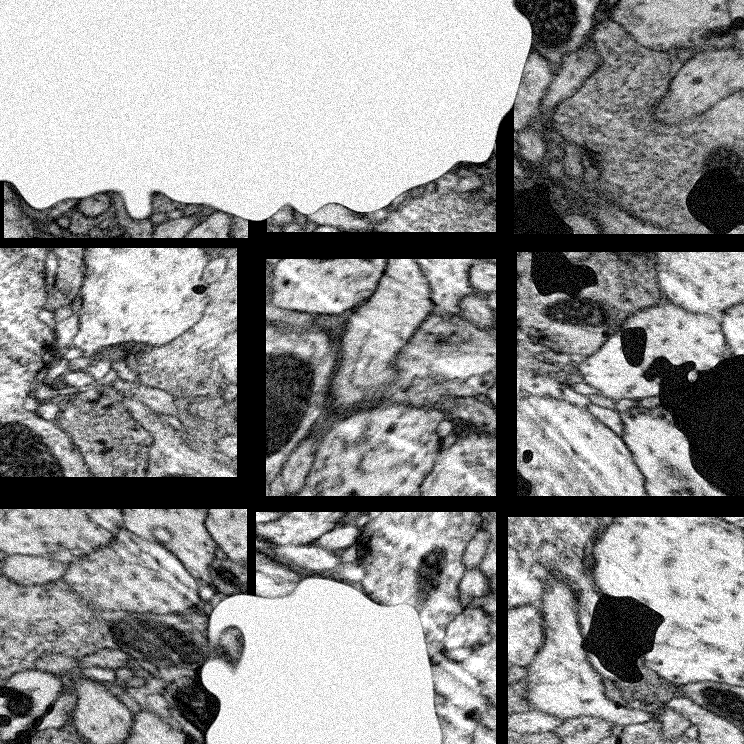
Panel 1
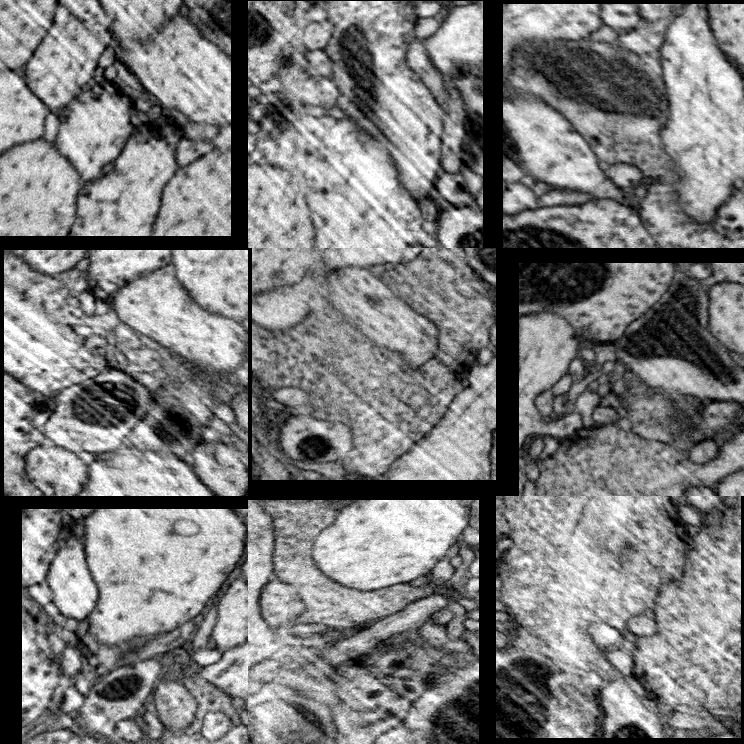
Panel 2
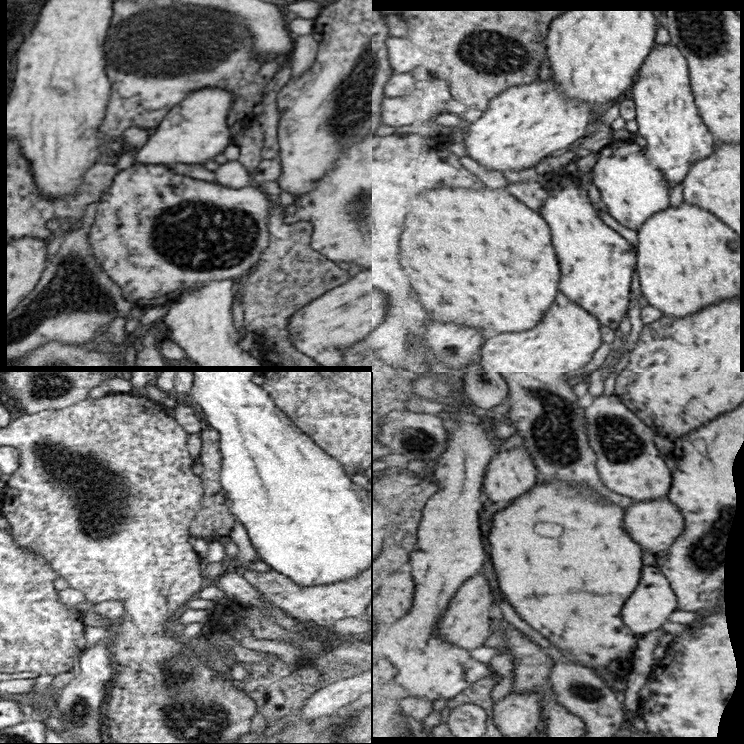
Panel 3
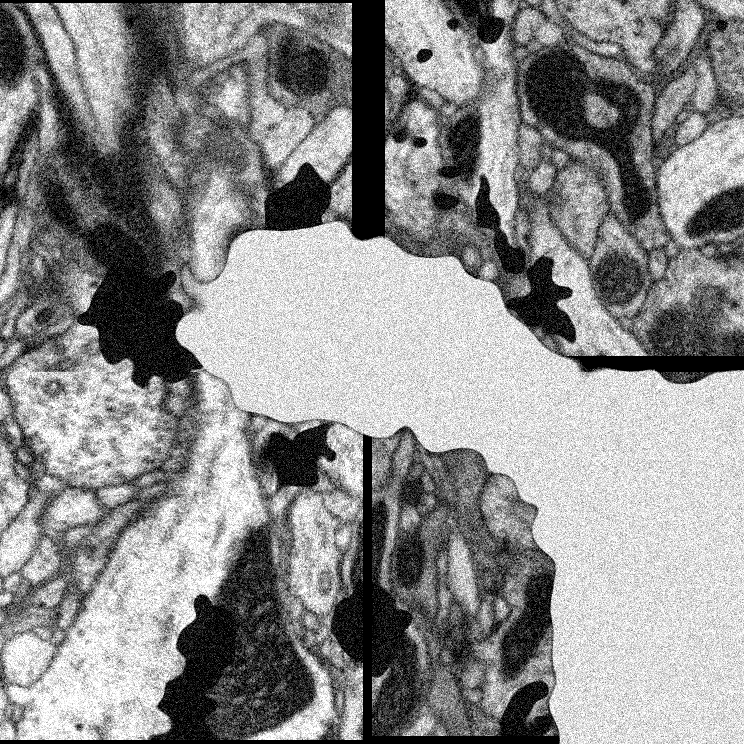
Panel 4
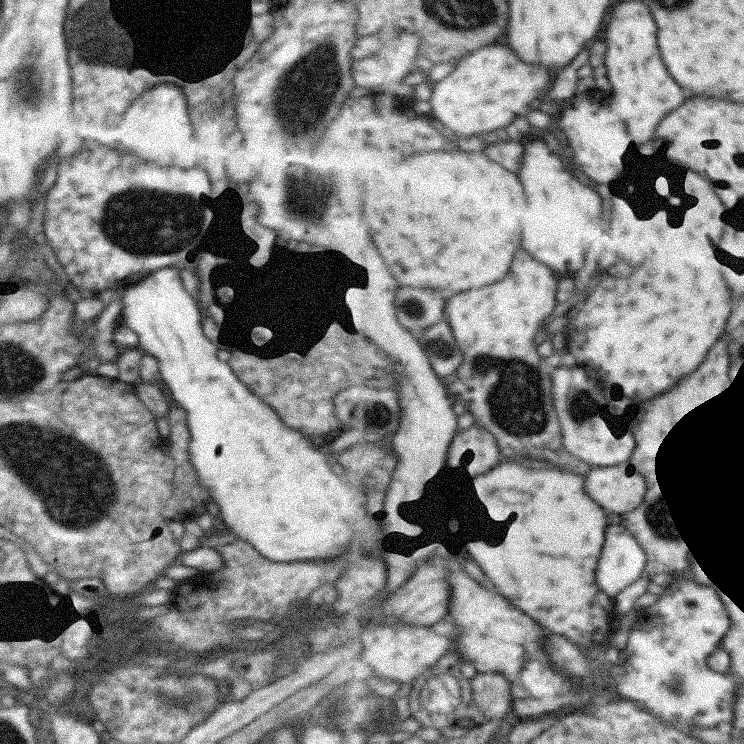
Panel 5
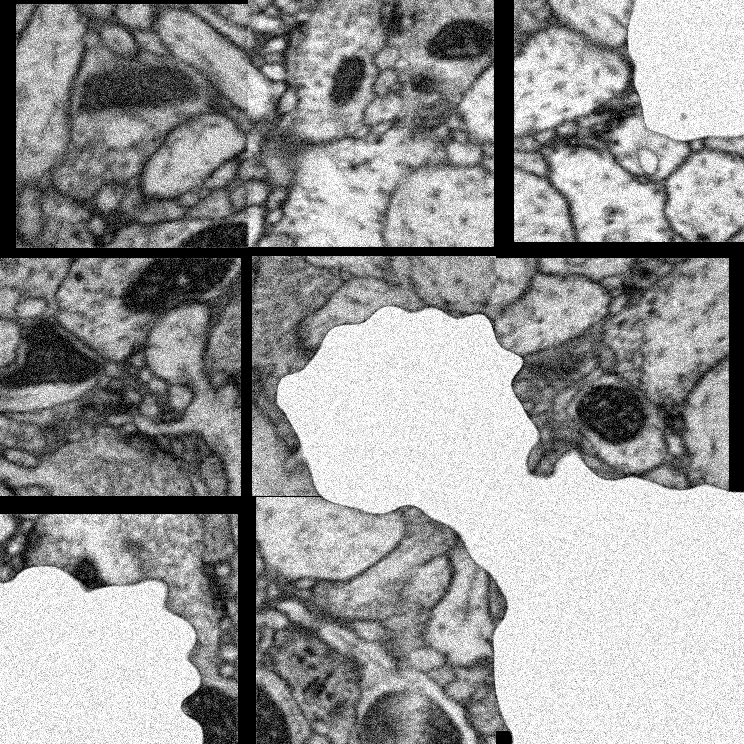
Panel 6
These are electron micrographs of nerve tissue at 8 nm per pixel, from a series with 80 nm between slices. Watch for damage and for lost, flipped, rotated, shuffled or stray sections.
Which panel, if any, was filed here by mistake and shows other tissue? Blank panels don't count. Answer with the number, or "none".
4

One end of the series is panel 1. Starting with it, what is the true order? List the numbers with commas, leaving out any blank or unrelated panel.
1, 6, 2, 3, 5

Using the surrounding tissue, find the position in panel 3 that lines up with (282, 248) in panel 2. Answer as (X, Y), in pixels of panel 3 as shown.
(442, 273)

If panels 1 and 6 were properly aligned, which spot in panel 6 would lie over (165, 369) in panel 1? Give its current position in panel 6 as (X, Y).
(358, 597)

